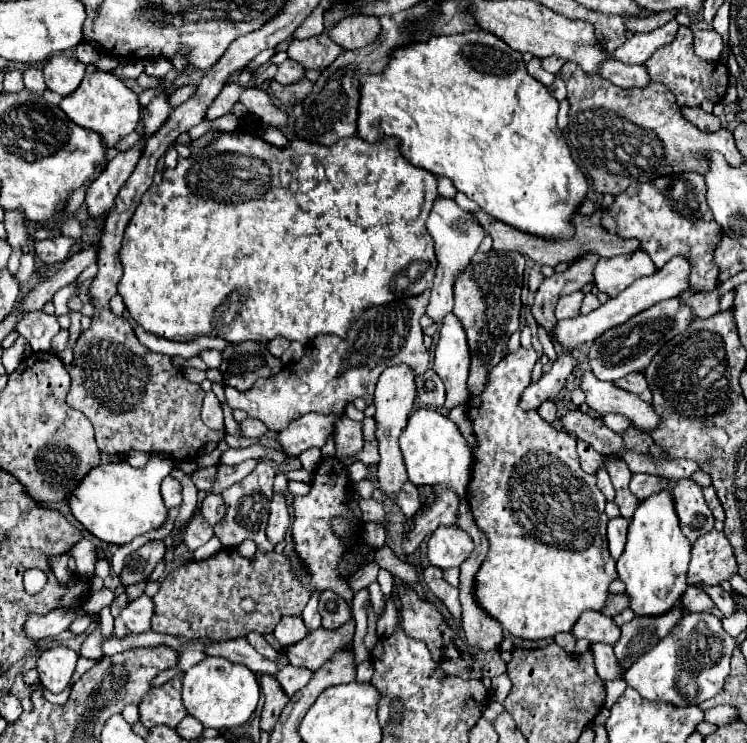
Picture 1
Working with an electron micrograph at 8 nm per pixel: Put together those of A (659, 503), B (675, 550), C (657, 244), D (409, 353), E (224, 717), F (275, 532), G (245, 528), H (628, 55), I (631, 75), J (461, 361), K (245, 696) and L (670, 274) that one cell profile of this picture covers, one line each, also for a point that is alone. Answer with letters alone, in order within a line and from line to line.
A B
C
D
E K
F
G
H
I
J
L

